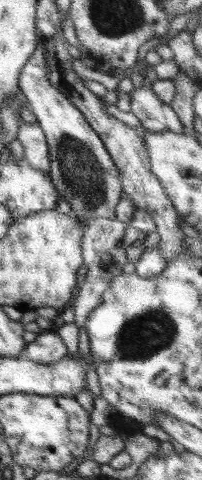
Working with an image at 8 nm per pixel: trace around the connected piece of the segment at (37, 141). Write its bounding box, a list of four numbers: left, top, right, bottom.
[16,122,49,176]

